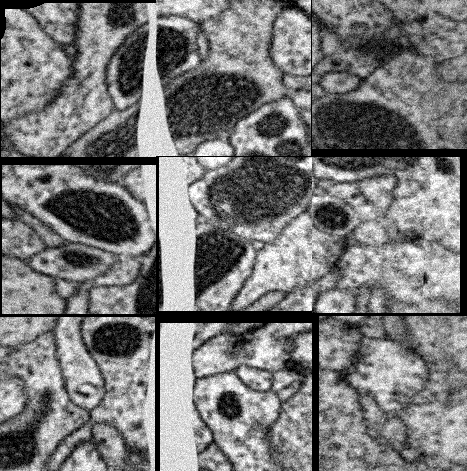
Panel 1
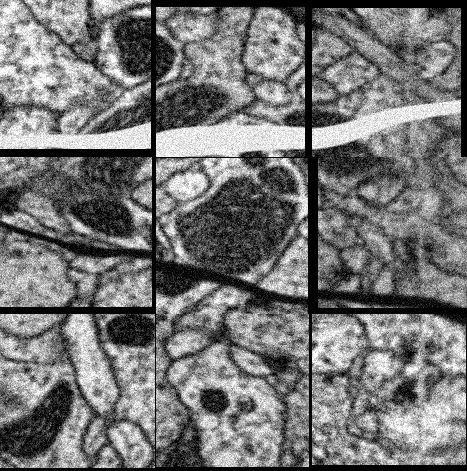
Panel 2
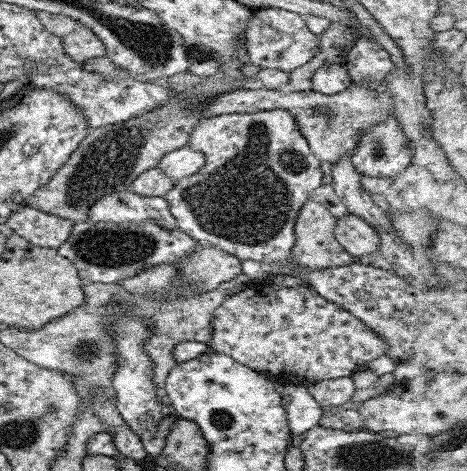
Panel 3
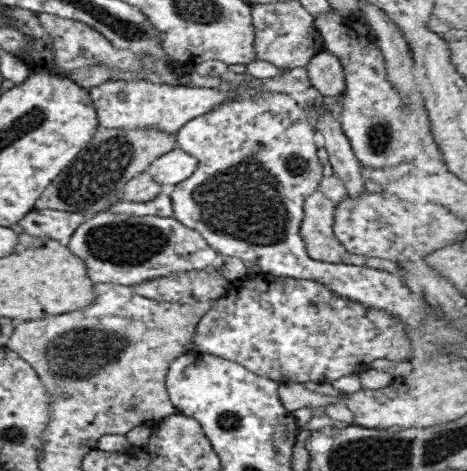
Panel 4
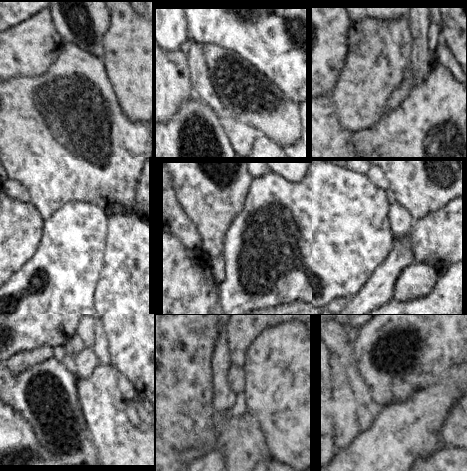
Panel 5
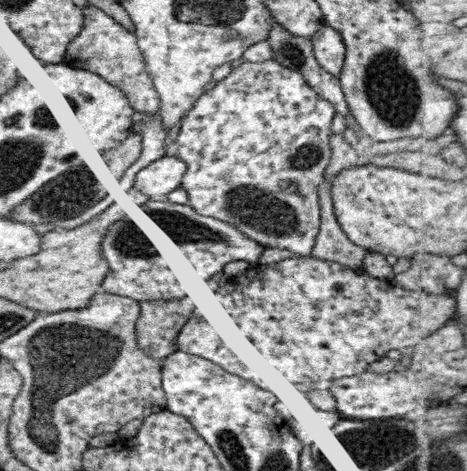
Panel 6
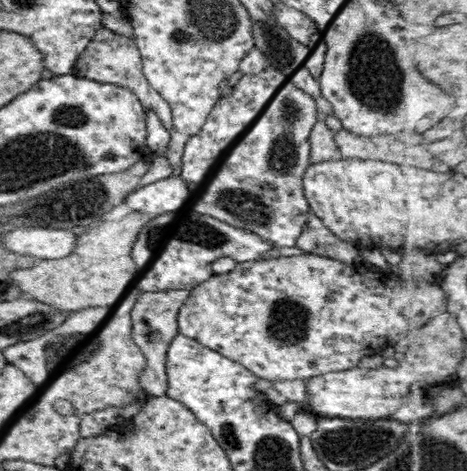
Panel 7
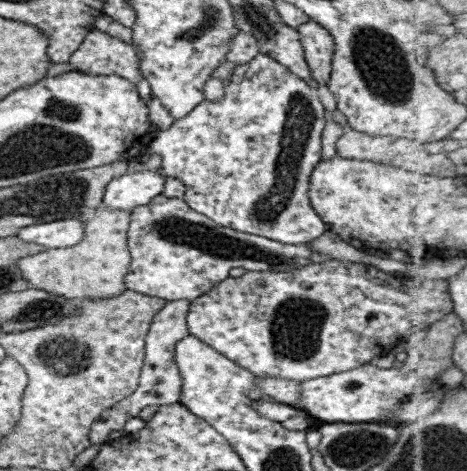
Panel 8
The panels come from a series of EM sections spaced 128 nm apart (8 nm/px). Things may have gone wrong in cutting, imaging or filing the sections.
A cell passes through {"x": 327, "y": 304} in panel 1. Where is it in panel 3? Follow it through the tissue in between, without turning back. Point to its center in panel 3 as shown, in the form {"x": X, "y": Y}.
{"x": 258, "y": 172}

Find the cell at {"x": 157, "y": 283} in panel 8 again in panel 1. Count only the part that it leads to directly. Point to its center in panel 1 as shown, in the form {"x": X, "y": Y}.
{"x": 79, "y": 264}

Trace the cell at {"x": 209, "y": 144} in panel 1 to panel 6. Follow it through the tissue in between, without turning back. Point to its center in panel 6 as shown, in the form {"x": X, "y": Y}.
{"x": 159, "y": 179}

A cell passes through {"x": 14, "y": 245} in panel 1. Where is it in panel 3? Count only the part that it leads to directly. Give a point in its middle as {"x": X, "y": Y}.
{"x": 43, "y": 230}

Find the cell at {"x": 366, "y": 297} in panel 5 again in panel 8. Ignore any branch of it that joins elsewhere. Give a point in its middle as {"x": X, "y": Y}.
{"x": 254, "y": 13}

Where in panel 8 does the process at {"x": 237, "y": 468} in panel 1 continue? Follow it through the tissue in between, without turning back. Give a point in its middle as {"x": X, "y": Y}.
{"x": 280, "y": 462}

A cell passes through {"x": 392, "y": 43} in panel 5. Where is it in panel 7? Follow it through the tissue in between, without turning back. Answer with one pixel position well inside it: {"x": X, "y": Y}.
{"x": 113, "y": 59}

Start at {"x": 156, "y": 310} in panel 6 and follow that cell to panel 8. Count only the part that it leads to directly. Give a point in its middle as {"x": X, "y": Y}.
{"x": 161, "y": 383}

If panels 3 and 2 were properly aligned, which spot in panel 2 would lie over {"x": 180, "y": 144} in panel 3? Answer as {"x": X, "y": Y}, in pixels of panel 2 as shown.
{"x": 176, "y": 168}

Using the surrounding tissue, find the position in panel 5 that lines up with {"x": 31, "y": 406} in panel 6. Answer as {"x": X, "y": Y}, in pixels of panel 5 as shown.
{"x": 17, "y": 85}

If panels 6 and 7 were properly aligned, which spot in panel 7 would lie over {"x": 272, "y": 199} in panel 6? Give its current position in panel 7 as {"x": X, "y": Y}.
{"x": 251, "y": 199}

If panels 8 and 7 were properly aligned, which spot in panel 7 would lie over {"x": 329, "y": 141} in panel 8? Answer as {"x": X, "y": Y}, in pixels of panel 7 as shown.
{"x": 321, "y": 134}

